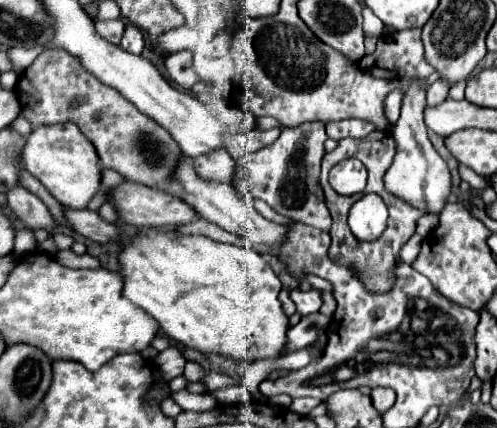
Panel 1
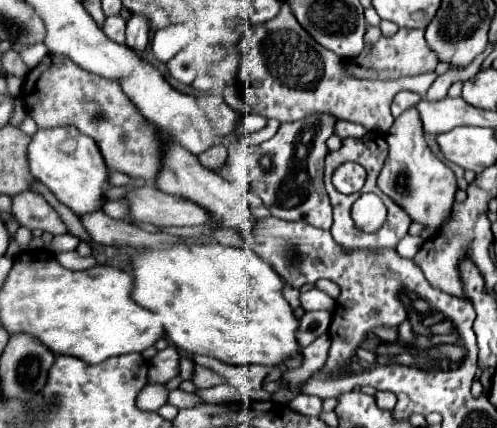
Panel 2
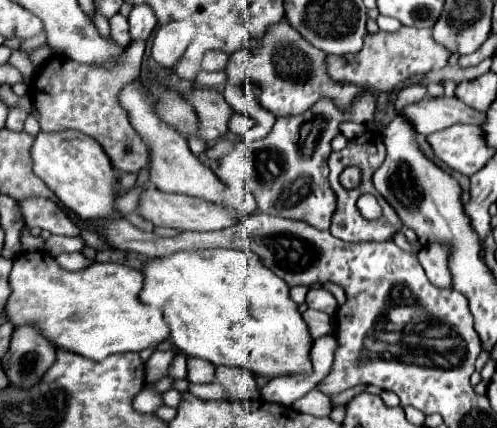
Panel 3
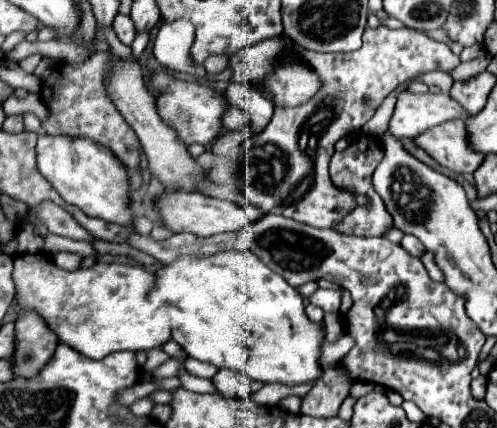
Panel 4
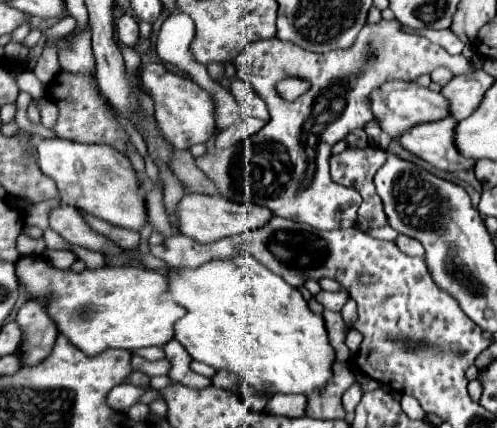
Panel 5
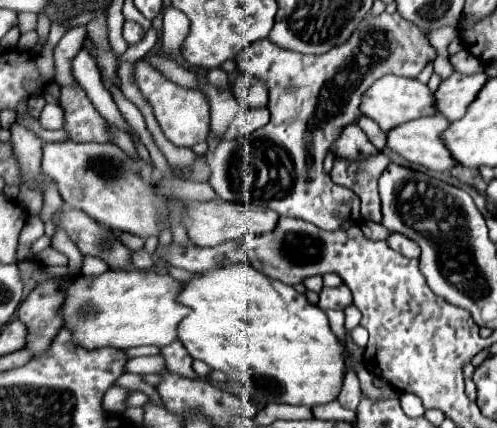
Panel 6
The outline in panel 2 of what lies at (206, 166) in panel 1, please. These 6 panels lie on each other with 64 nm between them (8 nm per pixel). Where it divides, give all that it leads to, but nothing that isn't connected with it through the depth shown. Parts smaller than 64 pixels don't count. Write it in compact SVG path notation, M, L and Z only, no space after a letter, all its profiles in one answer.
M218 144L218 146L212 146L206 152L202 152L202 156L198 156L198 160L202 162L202 166L208 166L208 170L218 170L224 166L224 154L226 154L226 146Z

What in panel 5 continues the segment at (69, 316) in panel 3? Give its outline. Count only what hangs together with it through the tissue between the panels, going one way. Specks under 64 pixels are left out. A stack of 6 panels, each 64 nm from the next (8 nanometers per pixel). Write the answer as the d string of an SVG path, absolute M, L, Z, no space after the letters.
M26 256L16 262L16 276L30 296L48 298L48 314L56 320L58 330L88 356L108 348L164 346L174 338L176 320L186 314L182 306L164 298L168 276L144 266L104 266L100 270L68 272L36 256Z

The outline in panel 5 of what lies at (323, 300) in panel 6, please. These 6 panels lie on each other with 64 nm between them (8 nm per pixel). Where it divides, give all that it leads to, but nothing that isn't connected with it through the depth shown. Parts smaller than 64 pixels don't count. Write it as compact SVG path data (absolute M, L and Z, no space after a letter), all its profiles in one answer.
M338 290L338 292L318 292L316 300L324 306L324 310L332 310L332 312L340 312L340 308L348 302L348 292L346 290Z

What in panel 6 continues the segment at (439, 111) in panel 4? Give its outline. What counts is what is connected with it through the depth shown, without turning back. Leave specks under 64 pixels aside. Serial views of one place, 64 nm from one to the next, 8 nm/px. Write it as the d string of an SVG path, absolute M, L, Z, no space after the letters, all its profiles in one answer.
M384 76L380 80L376 80L362 96L362 104L360 104L360 112L368 118L372 118L382 130L390 130L396 128L398 124L404 124L406 120L414 120L414 118L422 118L422 116L432 116L434 108L432 108L432 92L428 90L426 84L422 84L420 80L412 80L412 78L398 78L398 76Z

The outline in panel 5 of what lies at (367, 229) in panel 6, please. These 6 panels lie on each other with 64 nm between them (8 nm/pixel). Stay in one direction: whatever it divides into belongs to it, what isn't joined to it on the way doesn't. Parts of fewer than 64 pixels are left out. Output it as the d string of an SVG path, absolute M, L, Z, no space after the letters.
M382 226L382 228L372 228L372 230L368 230L368 236L380 238L380 240L394 240L394 238L398 236L398 232L392 230L390 226Z

